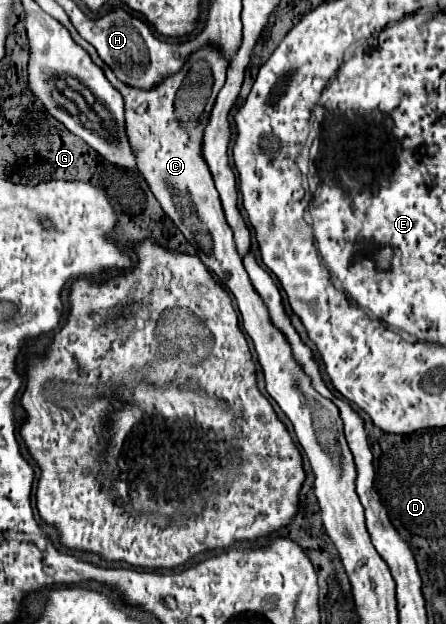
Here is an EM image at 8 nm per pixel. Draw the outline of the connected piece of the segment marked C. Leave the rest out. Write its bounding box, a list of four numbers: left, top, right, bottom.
[108,47,396,607]

